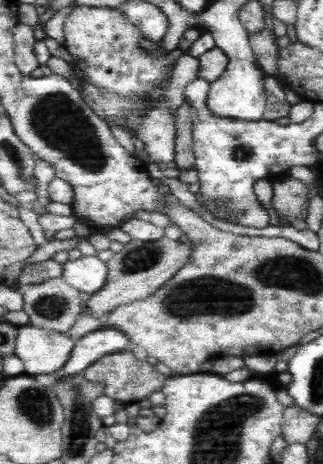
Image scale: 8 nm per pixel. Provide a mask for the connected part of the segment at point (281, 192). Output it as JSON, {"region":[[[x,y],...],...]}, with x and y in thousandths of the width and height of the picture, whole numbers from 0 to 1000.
{"region":[[[901,381],[879,384],[845,397],[848,448],[858,457],[885,459],[898,474],[947,470],[947,401]]]}

